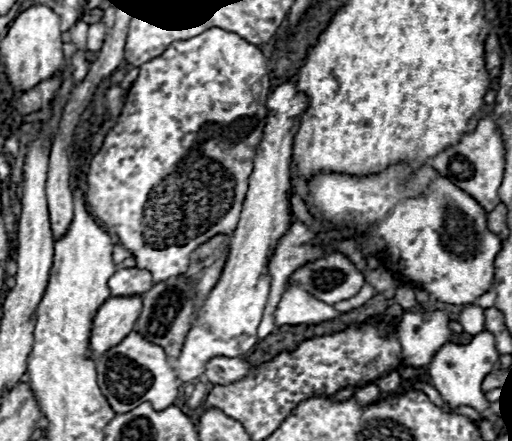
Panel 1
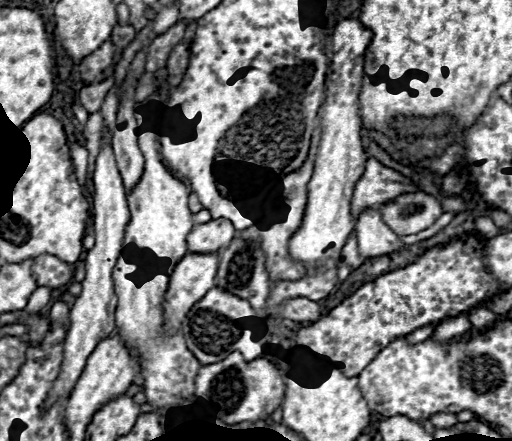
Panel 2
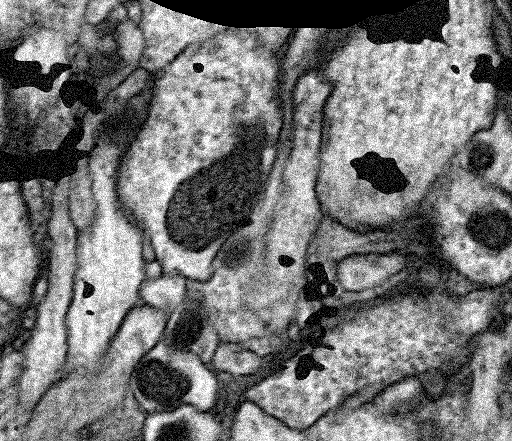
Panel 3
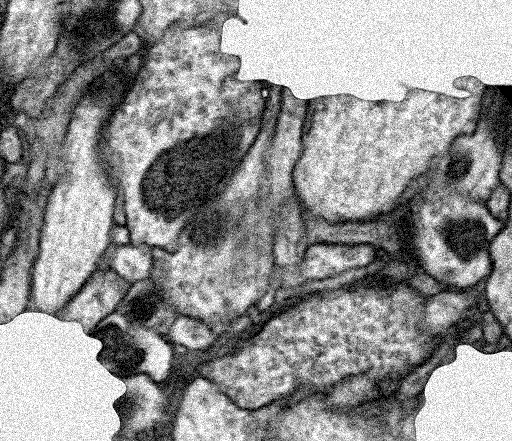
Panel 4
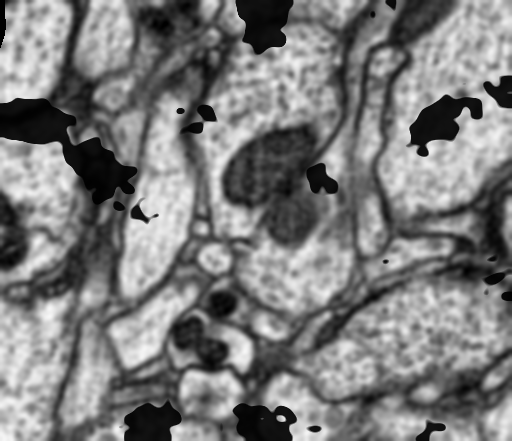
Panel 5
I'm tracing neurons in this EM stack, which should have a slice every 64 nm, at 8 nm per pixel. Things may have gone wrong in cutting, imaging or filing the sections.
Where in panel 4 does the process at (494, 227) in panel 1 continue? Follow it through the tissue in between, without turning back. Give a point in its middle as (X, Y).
(499, 205)

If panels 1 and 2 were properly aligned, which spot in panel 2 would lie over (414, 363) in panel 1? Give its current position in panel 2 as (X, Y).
(499, 289)

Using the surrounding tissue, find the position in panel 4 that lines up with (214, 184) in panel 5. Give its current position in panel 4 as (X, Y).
(132, 190)

